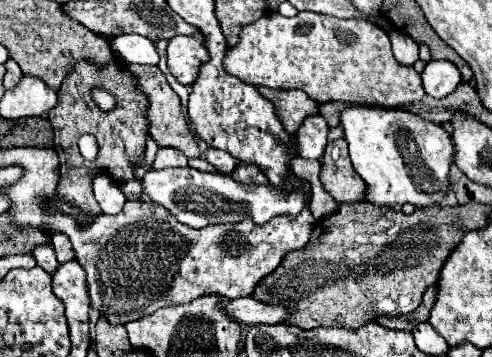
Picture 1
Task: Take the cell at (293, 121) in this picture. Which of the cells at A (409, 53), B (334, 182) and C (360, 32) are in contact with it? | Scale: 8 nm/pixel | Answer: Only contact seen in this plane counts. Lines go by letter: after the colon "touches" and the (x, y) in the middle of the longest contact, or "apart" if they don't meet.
A: apart
B: apart
C: touches (291, 88)

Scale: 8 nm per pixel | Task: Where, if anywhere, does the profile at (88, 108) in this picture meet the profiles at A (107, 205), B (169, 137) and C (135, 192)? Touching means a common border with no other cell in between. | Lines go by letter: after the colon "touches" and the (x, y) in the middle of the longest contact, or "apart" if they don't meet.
A: touches (93, 190)
B: touches (143, 93)
C: touches (127, 181)

